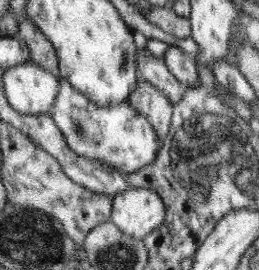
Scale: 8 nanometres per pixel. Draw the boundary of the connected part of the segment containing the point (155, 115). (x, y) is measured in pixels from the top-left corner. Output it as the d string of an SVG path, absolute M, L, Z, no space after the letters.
M139 82L136 85L137 88L135 87L127 101L150 120L157 131L159 148L161 148L170 129L173 104L150 82Z

